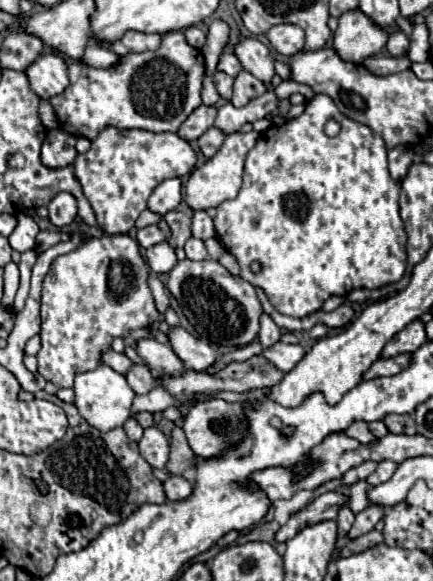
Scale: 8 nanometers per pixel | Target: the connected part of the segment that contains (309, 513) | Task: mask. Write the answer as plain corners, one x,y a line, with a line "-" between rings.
324,493
320,497
316,497
308,507
300,509
298,513
294,513
286,525
282,525
276,533
276,541
284,543
288,539
292,539
298,531
302,531
308,525
320,523
320,521
328,521
328,519
336,519
338,507
342,507
348,501
346,493

